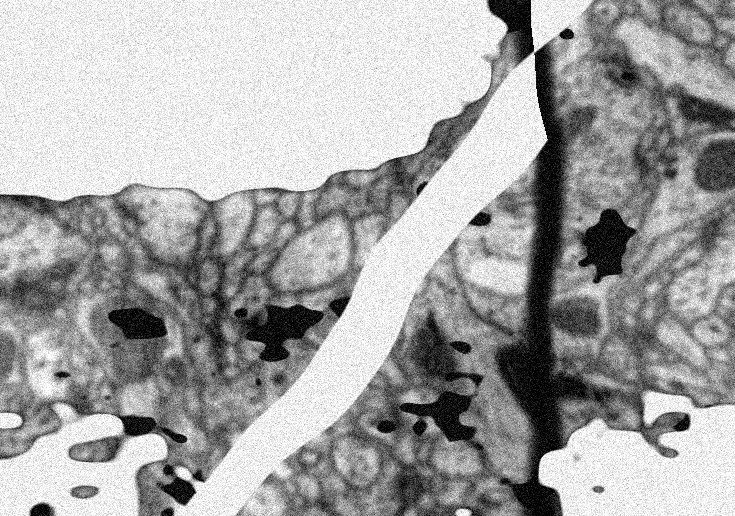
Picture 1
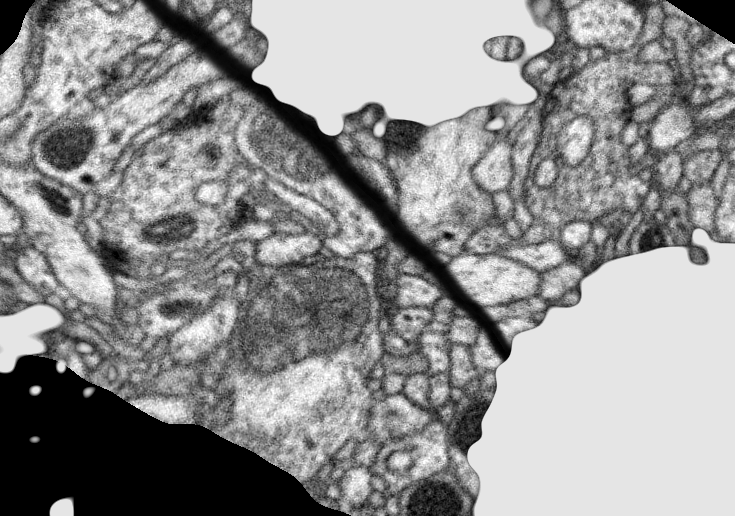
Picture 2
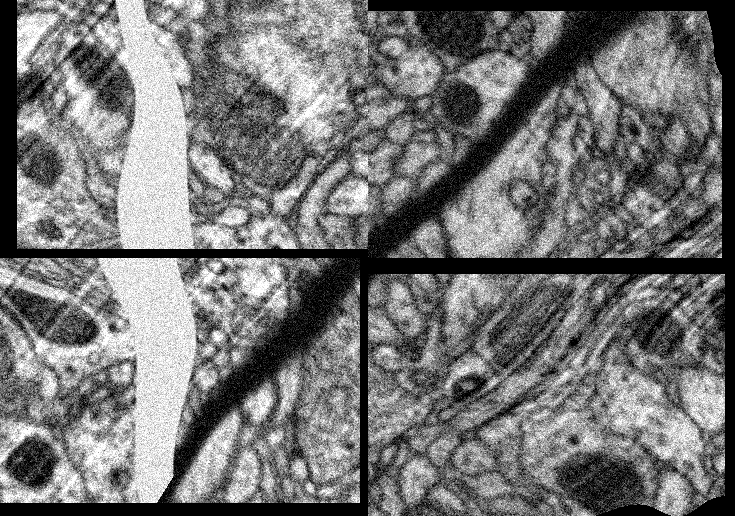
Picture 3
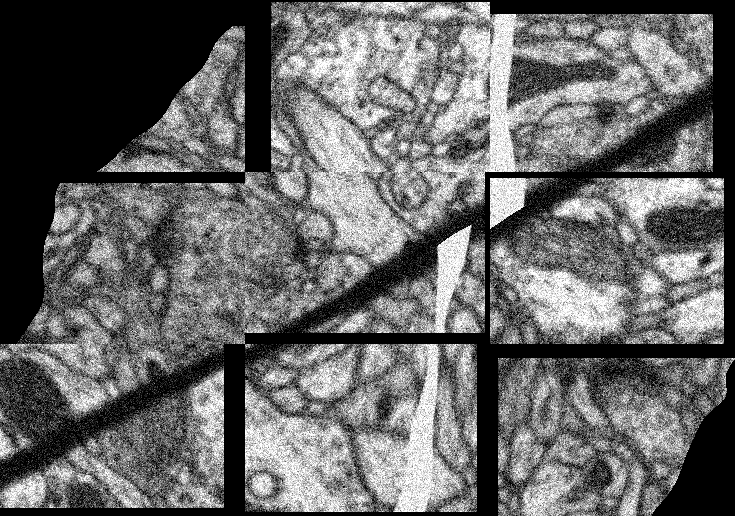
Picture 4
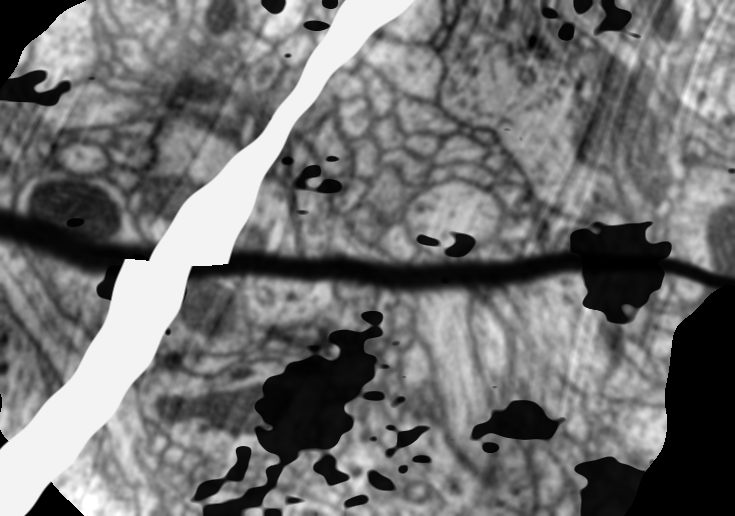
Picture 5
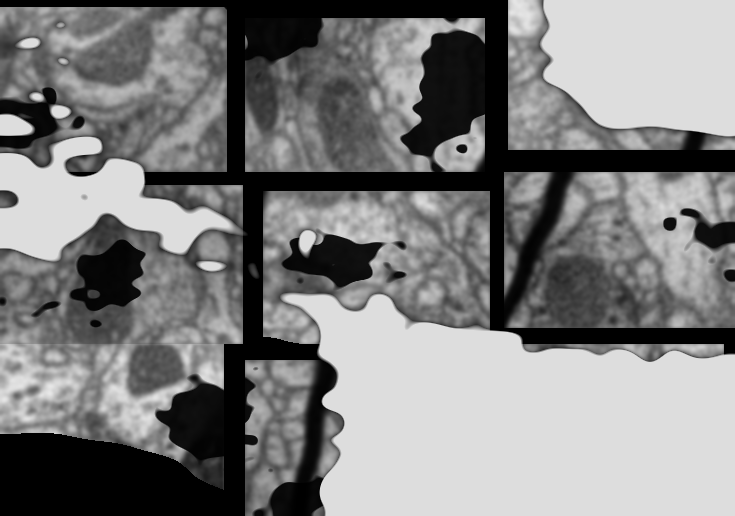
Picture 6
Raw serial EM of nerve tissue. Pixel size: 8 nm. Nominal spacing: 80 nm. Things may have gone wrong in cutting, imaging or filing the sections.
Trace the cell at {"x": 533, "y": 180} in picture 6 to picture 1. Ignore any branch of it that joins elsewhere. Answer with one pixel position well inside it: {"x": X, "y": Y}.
{"x": 267, "y": 223}

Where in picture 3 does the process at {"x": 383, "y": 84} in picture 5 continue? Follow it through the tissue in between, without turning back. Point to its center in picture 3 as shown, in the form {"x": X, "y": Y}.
{"x": 422, "y": 149}

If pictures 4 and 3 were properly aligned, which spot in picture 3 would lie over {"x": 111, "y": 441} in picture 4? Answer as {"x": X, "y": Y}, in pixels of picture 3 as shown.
{"x": 587, "y": 345}

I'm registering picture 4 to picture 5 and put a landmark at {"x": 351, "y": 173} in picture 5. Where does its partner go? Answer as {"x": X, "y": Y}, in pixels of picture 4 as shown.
{"x": 425, "y": 283}

